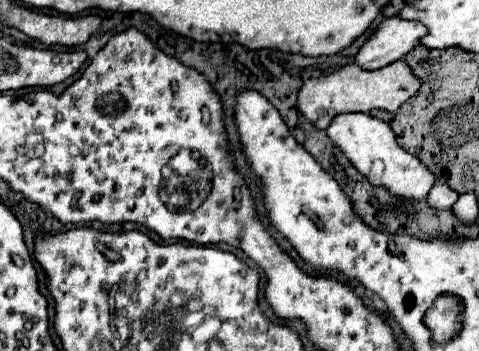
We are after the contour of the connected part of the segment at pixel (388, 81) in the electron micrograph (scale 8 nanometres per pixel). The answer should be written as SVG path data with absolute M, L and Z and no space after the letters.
M401 60L379 70L365 70L351 64L333 74L307 80L299 92L297 104L299 104L299 112L307 120L311 120L317 128L325 130L331 124L331 120L343 112L371 112L375 108L397 112L405 100L417 96L419 88L421 88L421 80L415 78L411 66L407 66Z

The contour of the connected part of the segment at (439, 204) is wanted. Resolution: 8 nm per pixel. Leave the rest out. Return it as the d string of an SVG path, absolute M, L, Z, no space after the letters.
M437 180L437 182L433 184L429 196L427 196L427 202L429 202L433 208L443 208L443 210L447 210L447 208L451 208L451 206L457 202L457 198L459 198L459 194L449 188L447 180Z

